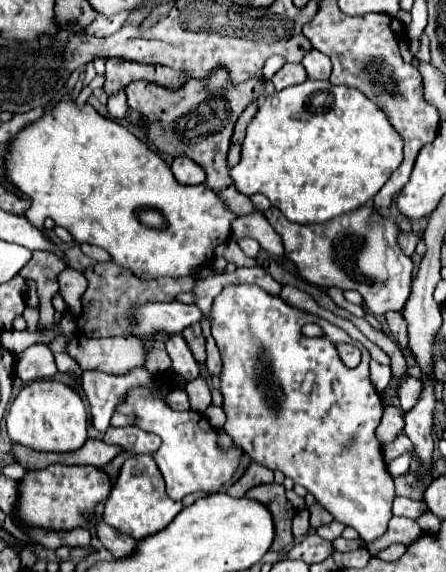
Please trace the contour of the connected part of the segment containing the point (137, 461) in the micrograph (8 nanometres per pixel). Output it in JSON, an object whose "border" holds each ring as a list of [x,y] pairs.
{"border":[[[138,454],[124,462],[122,472],[118,474],[116,482],[112,484],[112,492],[108,500],[104,502],[104,522],[136,540],[156,534],[162,528],[166,528],[174,516],[182,510],[182,502],[170,500],[170,496],[164,490],[164,478],[154,462],[152,456]]]}

